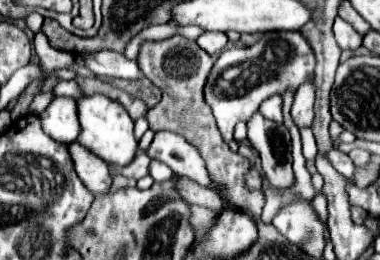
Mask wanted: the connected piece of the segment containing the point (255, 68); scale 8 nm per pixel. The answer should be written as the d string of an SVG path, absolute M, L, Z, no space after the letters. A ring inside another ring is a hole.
M276 31L276 33L264 33L262 39L258 43L254 43L250 49L232 49L230 53L230 65L224 65L224 51L218 55L206 85L204 85L204 99L210 105L214 119L218 123L218 129L224 137L224 141L232 143L232 129L238 121L248 121L248 117L252 117L252 113L260 107L260 103L264 99L268 99L274 93L284 93L288 87L298 89L300 83L306 81L308 75L312 75L314 71L314 55L312 55L312 47L308 45L308 41L298 33L298 31Z

